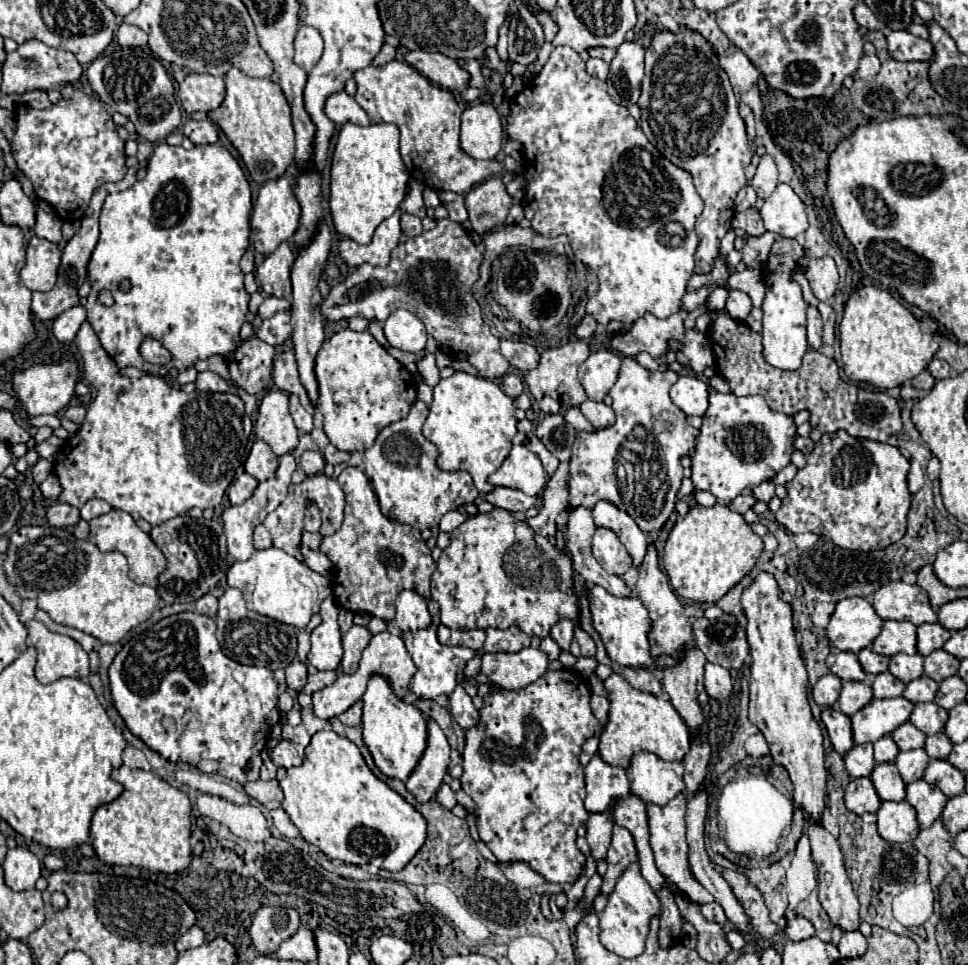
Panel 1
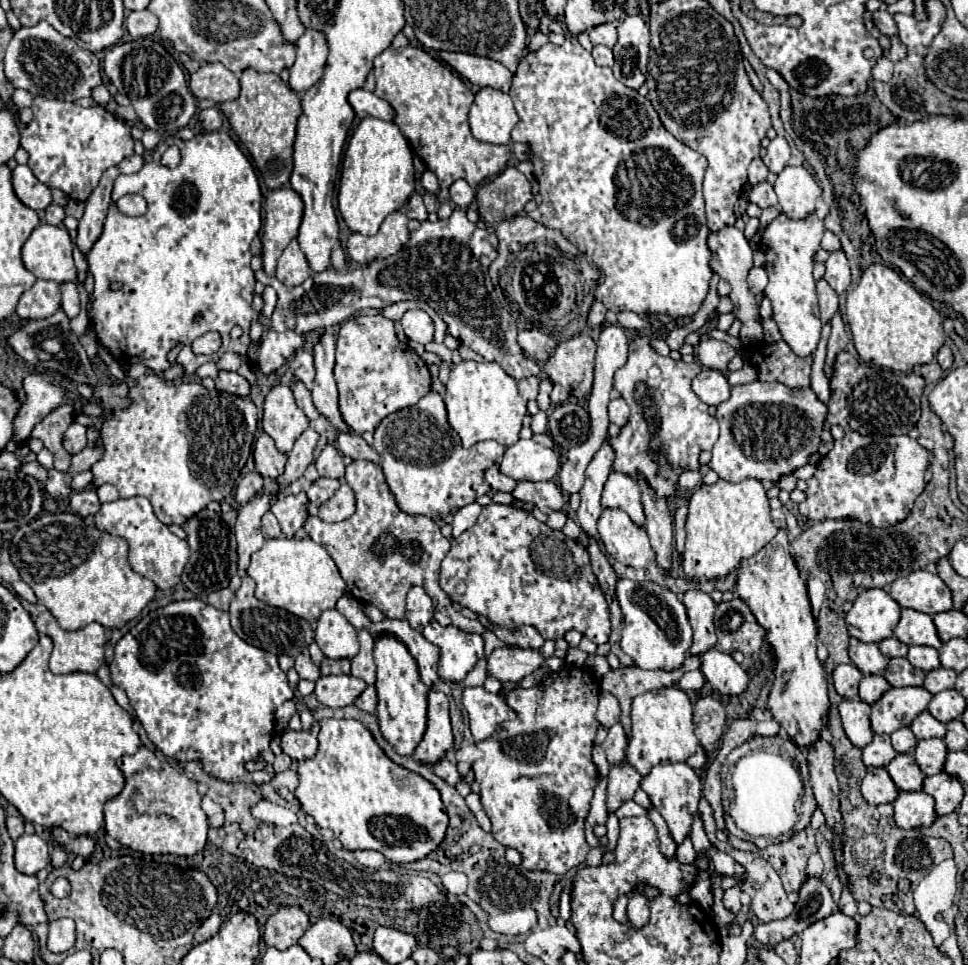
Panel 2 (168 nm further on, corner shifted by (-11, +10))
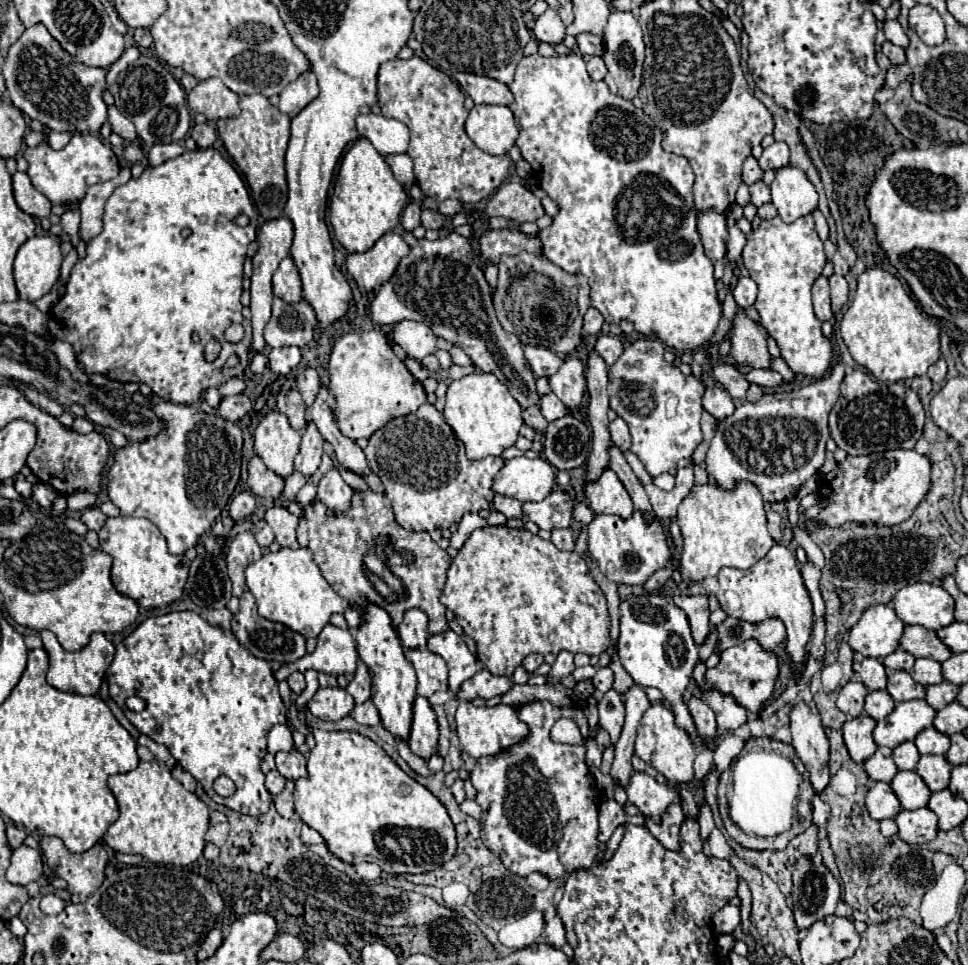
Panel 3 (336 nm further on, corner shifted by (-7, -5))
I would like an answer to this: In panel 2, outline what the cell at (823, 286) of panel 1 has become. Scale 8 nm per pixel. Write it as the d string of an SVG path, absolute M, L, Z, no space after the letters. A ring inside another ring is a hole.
M843 251L829 253L829 259L825 261L825 281L837 291L843 293L851 283L851 271L849 263Z

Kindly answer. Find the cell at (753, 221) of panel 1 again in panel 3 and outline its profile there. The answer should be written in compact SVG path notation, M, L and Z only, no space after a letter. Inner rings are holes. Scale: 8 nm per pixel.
M759 180L759 182L751 184L751 186L749 186L749 190L751 190L751 204L755 204L757 208L759 208L761 204L765 204L765 202L771 202L769 186L767 186L763 180Z

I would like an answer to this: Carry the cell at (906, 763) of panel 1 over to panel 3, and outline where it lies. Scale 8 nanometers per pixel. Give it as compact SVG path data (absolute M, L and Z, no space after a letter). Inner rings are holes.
M921 756L917 764L917 774L925 780L931 792L939 792L949 786L951 764L945 756Z

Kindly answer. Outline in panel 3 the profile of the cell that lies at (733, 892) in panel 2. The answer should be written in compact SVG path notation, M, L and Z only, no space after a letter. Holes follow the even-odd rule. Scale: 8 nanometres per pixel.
M733 904L723 906L719 912L715 912L713 916L713 928L717 934L731 934L737 926L739 926L741 918L739 918L739 908Z

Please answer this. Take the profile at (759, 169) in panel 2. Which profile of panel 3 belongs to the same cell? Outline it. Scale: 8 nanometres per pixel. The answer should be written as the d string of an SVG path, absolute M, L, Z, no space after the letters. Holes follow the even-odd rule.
M747 156L743 162L743 182L747 186L751 186L755 180L761 180L761 178L763 178L763 170L761 170L759 162L753 156Z

